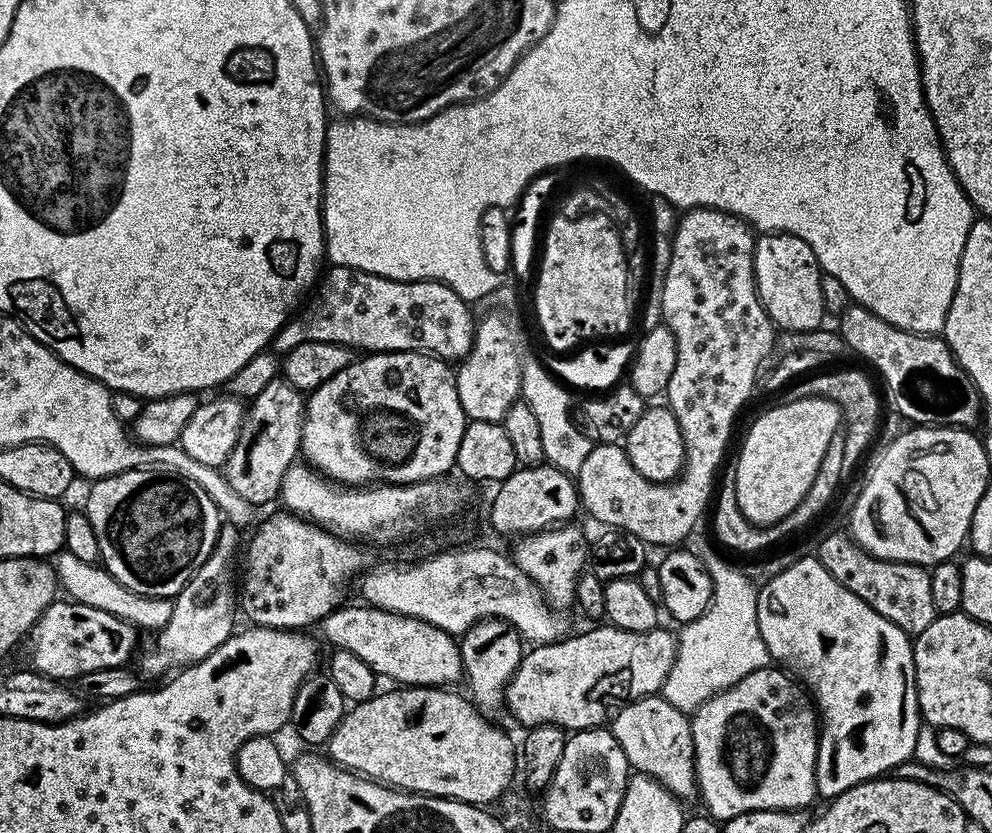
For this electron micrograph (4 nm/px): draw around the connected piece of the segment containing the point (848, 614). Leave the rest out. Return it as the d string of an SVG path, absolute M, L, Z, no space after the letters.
M801 555L786 570L782 570L774 578L770 578L756 593L756 629L762 634L765 653L772 656L777 665L783 666L807 691L818 709L818 743L816 746L816 791L821 797L831 798L841 796L859 784L874 780L891 773L899 764L913 759L912 751L918 738L918 730L922 723L920 704L916 700L916 667L912 657L913 641L907 632L902 631L894 622L882 618L878 610L874 610L858 594L846 590L842 582L834 582L830 570L822 566L822 562L815 555Z

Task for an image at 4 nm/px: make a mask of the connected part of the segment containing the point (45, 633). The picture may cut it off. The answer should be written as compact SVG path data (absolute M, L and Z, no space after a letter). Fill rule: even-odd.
M68 598L57 599L36 620L36 624L26 637L28 644L28 660L35 671L55 680L70 682L75 676L86 674L90 670L106 670L107 668L122 668L129 663L132 651L136 648L138 629L133 624L127 624L114 614L106 614L106 610L94 610L94 606L77 604Z

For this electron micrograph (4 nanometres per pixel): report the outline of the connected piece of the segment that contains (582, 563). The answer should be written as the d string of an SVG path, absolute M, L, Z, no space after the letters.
M565 522L555 528L546 528L543 532L534 532L531 536L521 536L510 551L510 559L536 583L544 601L553 610L568 610L568 607L571 609L575 605L576 587L588 563L589 537L584 537L583 530L574 525Z

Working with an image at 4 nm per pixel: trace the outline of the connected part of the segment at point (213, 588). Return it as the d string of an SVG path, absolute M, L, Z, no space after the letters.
M229 522L221 527L216 539L216 548L210 554L210 558L206 558L206 562L202 562L194 579L186 582L186 586L174 598L170 622L166 622L166 626L155 633L156 645L141 658L139 671L145 677L147 677L146 675L160 676L163 672L171 673L173 670L196 664L214 650L218 650L218 646L222 646L222 642L226 642L233 636L234 629L237 627L237 625L235 626L236 616L238 620L238 580L237 577L232 577L232 555L236 552L235 544L239 542L240 534L242 534L241 529Z

